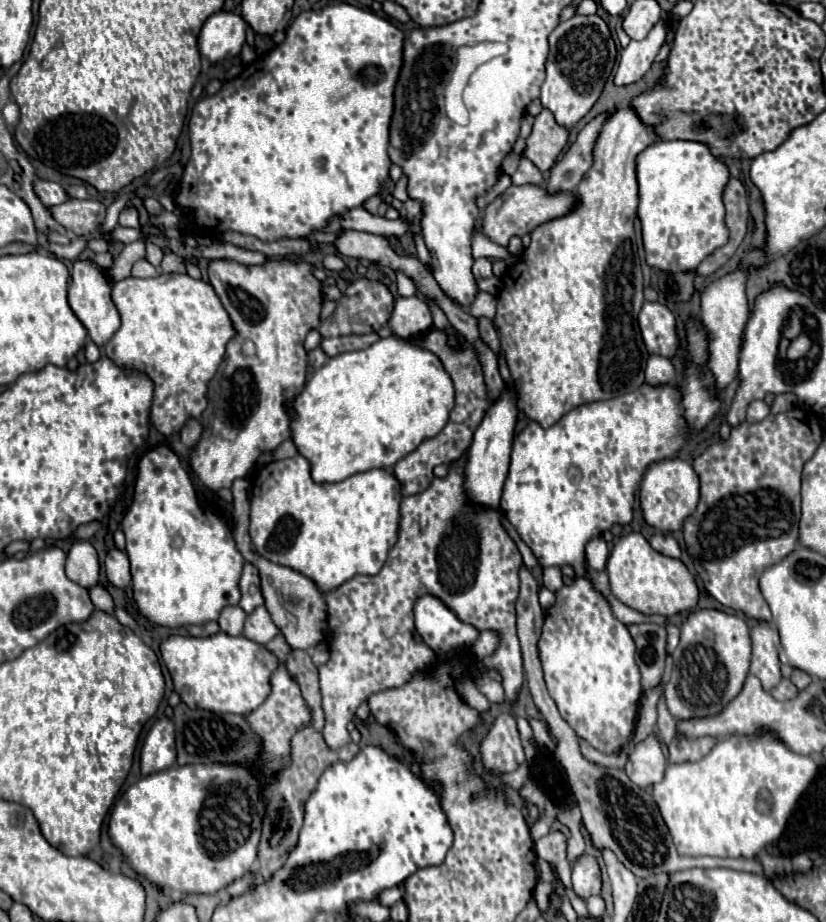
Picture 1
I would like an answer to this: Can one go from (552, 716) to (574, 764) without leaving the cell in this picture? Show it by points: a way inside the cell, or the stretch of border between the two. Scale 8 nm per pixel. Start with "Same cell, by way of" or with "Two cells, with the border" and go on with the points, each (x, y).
Same cell, by way of (570, 740)

